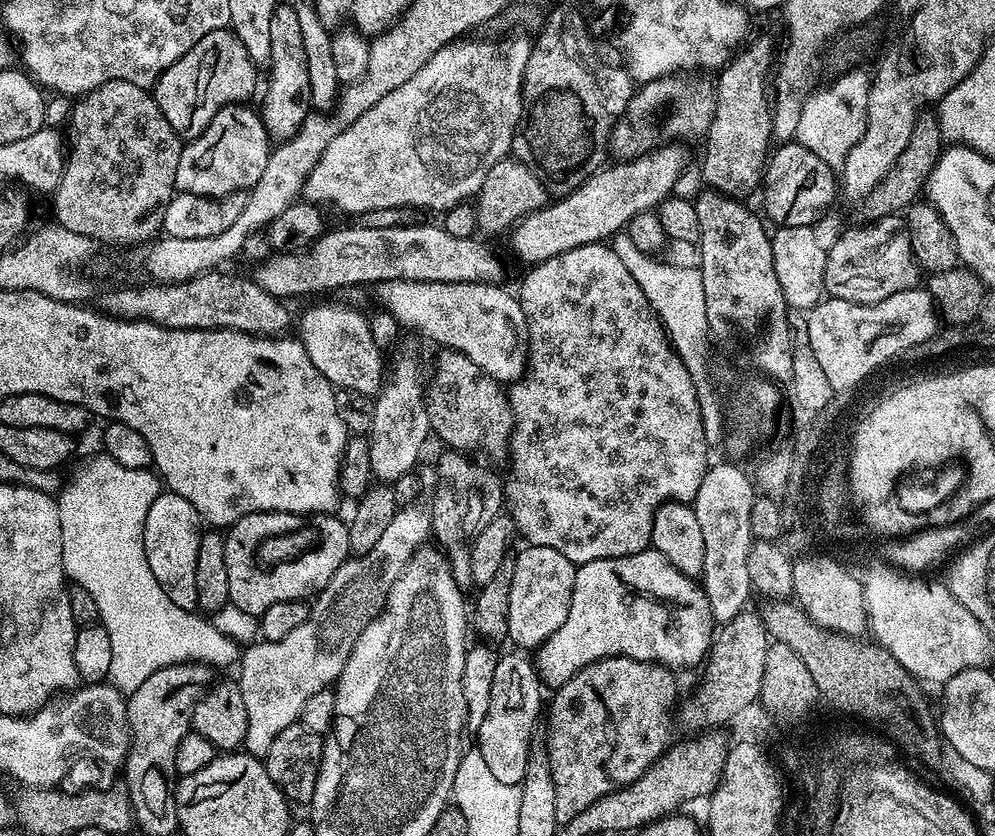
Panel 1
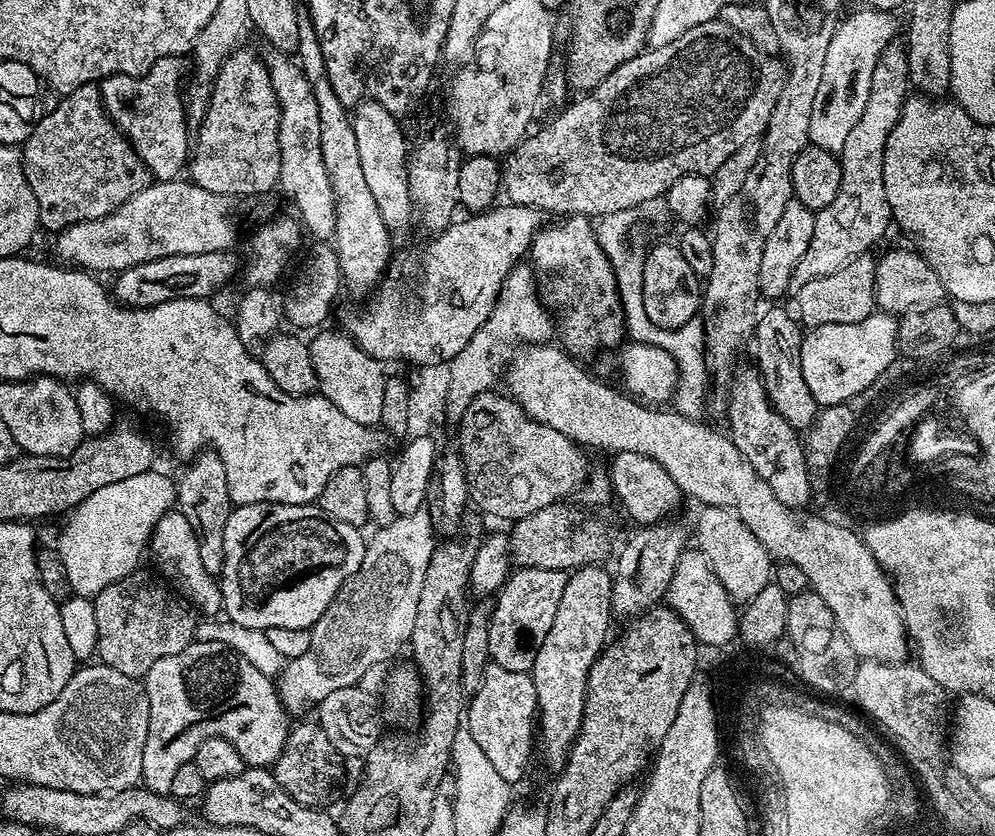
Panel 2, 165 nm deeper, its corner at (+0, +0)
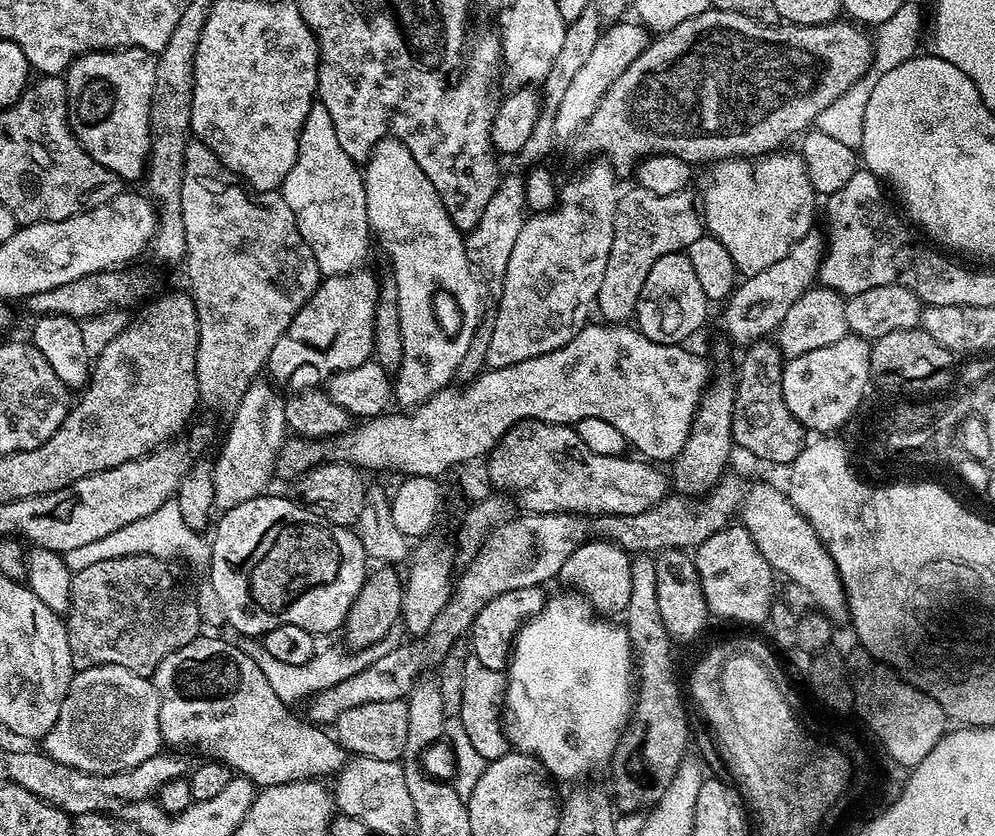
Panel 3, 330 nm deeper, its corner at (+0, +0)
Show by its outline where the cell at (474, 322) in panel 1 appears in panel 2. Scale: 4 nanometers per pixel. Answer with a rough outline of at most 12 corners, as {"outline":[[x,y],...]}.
{"outline":[[552,342],[507,369],[530,418],[654,458],[830,606],[857,657],[910,656],[859,531],[787,508],[731,436],[591,380]]}

